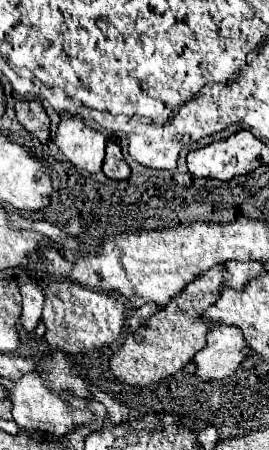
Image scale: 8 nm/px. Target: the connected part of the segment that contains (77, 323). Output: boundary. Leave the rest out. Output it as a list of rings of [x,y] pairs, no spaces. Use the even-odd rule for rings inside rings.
[[[52,279],[44,287],[44,311],[42,321],[46,325],[44,339],[50,347],[58,347],[66,353],[84,353],[94,351],[104,345],[110,345],[118,339],[126,325],[126,307],[122,301],[92,291],[84,285],[78,285],[70,279]]]

